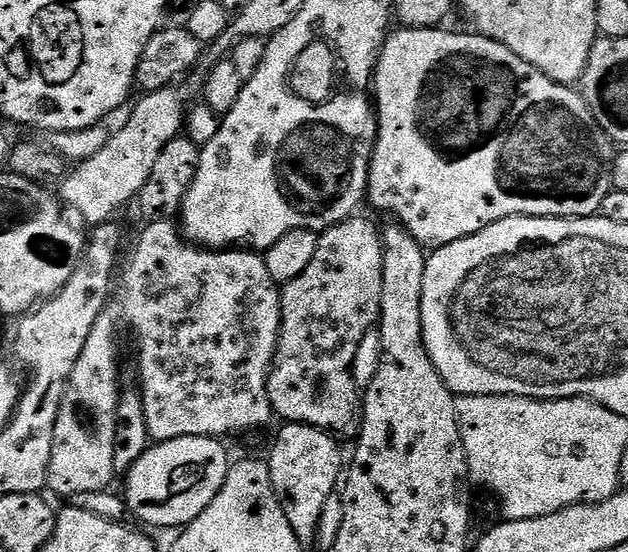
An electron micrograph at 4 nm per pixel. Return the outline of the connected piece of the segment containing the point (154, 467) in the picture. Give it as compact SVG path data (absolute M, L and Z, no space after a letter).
M213 437L163 439L159 445L158 442L151 444L124 477L124 496L131 514L158 529L177 530L191 525L204 507L216 499L230 473L232 461L226 458L222 445L225 444Z

